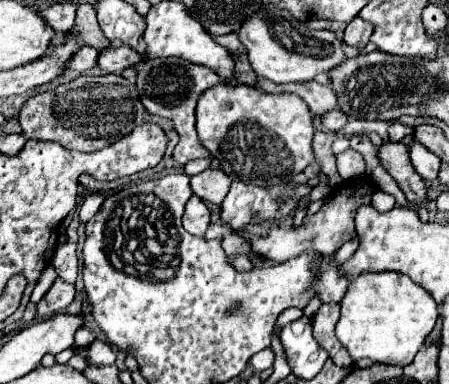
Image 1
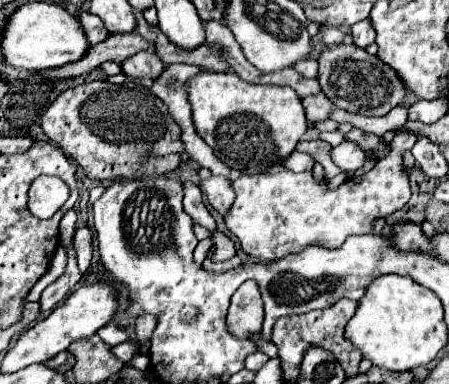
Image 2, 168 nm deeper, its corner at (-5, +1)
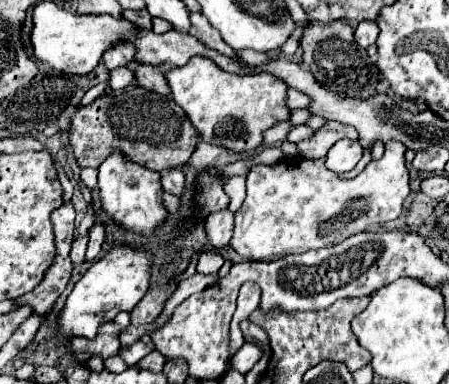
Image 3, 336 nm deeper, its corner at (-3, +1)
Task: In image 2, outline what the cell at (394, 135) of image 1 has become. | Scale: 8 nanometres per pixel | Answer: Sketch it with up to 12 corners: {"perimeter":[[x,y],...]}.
{"perimeter":[[401,133],[329,189],[313,171],[241,175],[225,217],[277,261],[371,233],[411,197]]}

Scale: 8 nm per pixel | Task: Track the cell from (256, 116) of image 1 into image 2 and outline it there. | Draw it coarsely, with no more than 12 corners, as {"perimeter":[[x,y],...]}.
{"perimeter":[[199,71],[201,139],[237,173],[273,171],[309,125],[291,87]]}

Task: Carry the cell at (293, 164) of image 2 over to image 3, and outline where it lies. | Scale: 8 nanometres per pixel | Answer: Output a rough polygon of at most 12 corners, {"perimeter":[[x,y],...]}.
{"perimeter":[[341,139],[329,149],[325,165],[351,171],[361,157],[359,141]]}

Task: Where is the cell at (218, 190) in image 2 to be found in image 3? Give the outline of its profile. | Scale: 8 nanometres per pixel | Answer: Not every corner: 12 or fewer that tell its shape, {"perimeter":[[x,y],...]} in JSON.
{"perimeter":[[221,209],[207,217],[211,247],[229,245],[233,213]]}

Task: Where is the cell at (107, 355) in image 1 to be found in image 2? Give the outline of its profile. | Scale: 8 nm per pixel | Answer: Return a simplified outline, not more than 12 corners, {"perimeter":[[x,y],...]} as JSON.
{"perimeter":[[131,341],[115,345],[115,353],[123,363],[133,359],[135,347]]}

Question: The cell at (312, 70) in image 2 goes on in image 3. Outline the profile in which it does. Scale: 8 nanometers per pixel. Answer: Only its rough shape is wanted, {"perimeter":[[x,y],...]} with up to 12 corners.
{"perimeter":[[252,49],[236,51],[237,55],[249,65],[260,65],[272,58]]}

